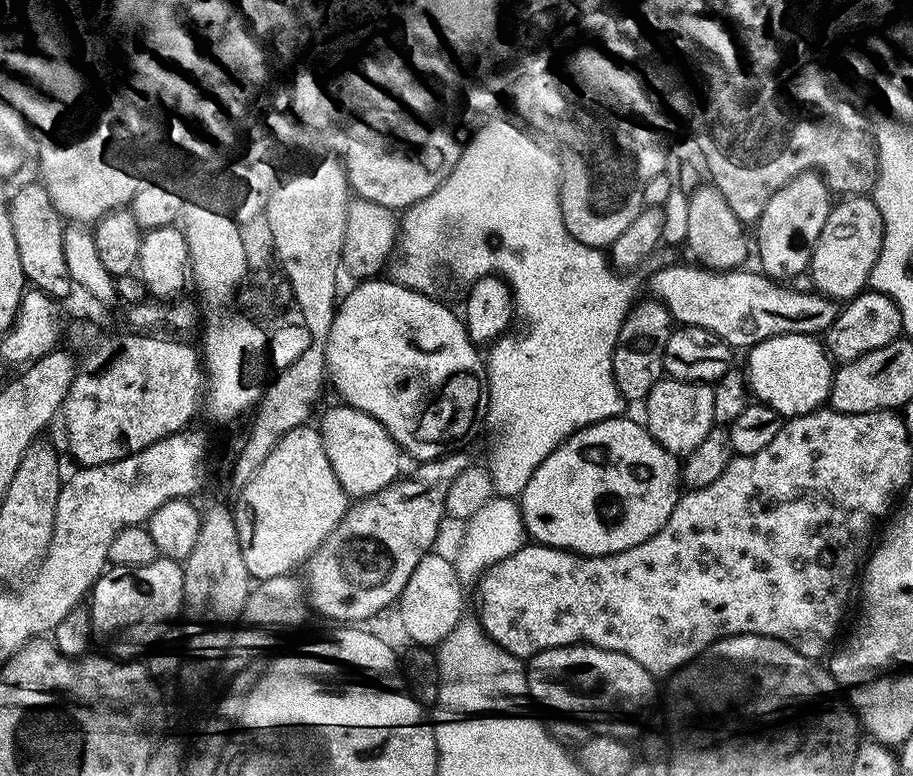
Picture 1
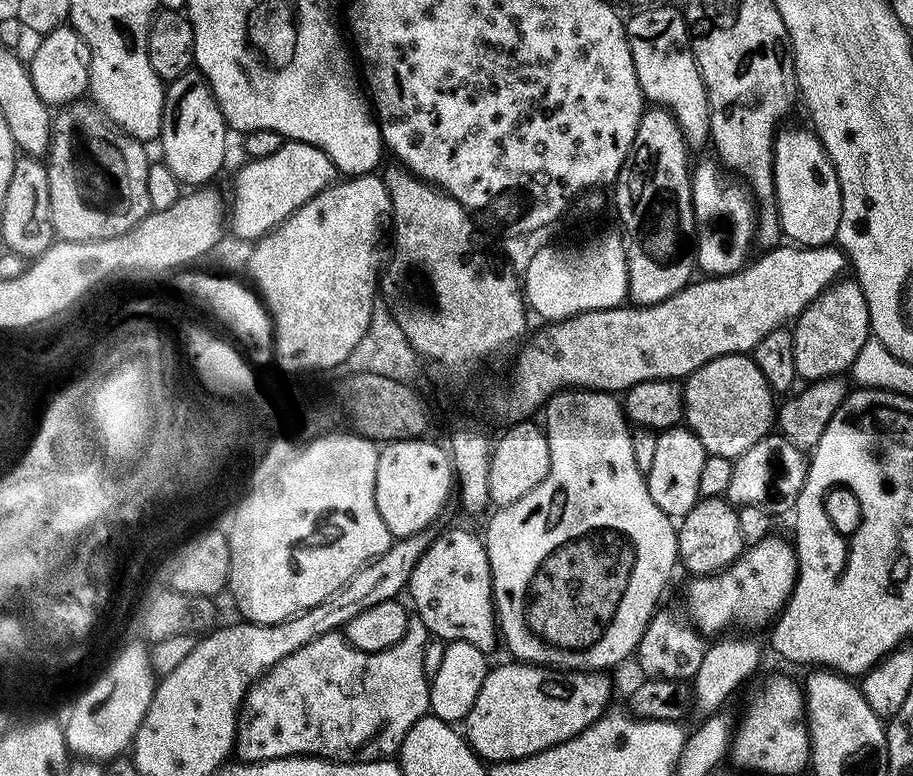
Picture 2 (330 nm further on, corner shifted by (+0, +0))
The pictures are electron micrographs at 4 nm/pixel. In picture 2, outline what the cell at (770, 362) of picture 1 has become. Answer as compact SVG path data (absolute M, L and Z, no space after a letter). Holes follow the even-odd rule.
M733 354L714 358L687 377L682 387L683 419L709 456L722 456L733 461L750 450L754 442L773 431L778 416L778 400L751 355Z

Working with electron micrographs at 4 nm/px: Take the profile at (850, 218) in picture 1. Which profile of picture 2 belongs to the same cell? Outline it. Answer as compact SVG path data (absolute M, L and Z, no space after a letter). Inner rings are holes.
M852 278L837 280L804 307L794 321L791 334L797 377L804 382L825 380L827 376L843 373L843 368L851 369L871 331L870 310L859 284Z

